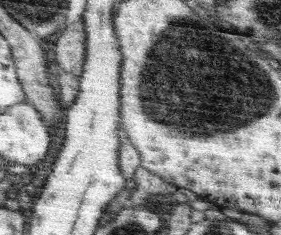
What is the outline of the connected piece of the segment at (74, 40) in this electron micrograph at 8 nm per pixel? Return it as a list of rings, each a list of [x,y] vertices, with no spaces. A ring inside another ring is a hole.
[[[84,20],[69,24],[56,44],[56,61],[63,72],[80,77],[87,55],[87,32]]]

